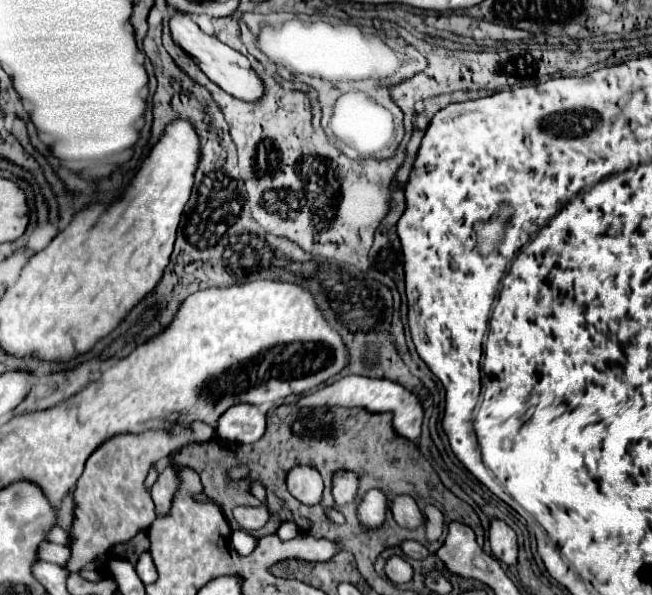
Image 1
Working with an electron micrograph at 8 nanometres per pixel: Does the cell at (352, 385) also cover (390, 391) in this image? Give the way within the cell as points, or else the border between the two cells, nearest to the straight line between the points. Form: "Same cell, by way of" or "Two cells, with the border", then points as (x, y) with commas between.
Same cell, by way of (371, 387)

